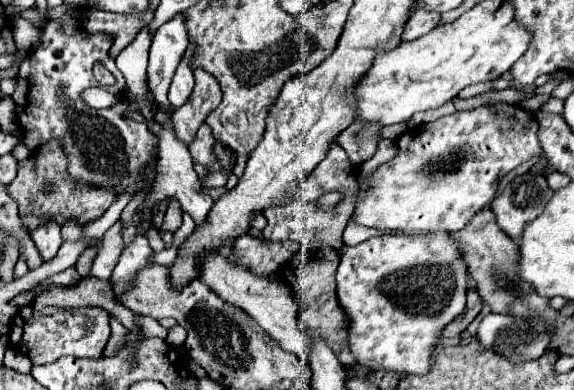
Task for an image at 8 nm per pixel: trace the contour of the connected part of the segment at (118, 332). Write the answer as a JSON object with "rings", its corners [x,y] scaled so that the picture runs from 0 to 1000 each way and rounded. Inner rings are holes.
{"rings":[[[192,818],[193,864],[183,890],[185,908],[195,910],[197,895],[209,895],[209,885],[220,874],[220,859],[223,859],[223,844],[206,823],[206,818]]]}

